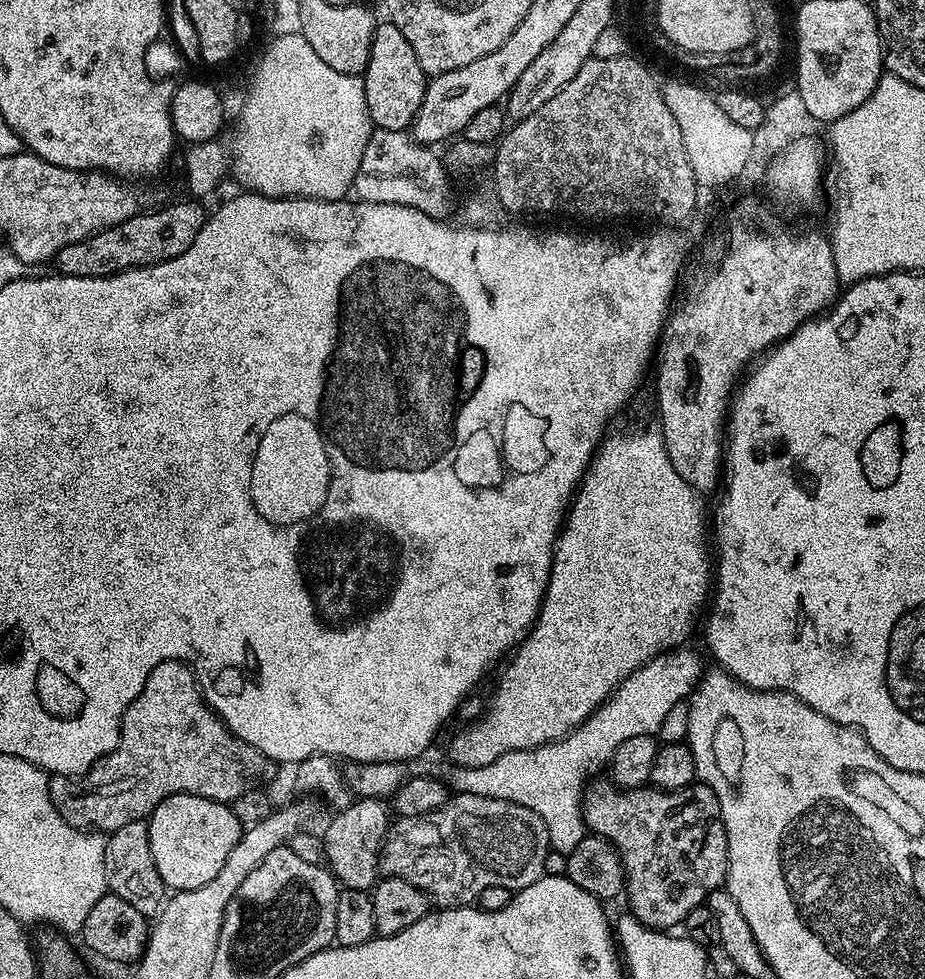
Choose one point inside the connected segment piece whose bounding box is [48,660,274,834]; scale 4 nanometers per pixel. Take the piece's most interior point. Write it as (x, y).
(171, 742)

